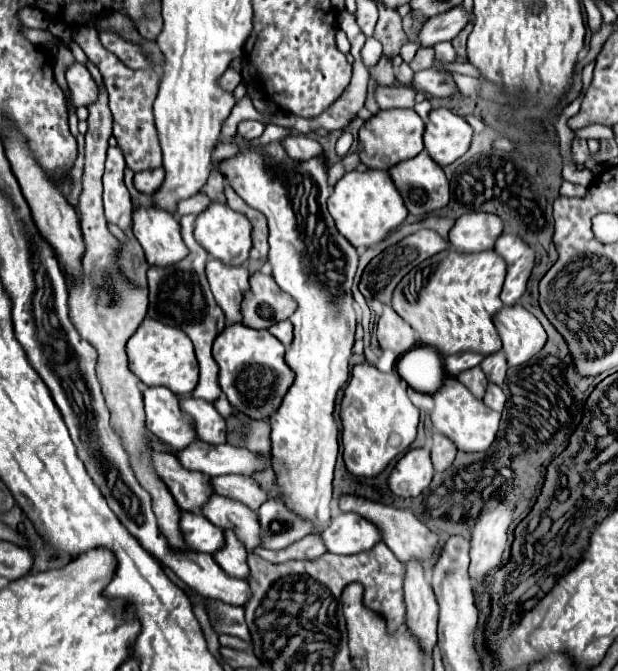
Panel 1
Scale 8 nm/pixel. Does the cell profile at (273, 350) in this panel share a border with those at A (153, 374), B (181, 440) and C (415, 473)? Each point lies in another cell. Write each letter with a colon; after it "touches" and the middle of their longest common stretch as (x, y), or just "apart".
A: apart
B: apart
C: apart

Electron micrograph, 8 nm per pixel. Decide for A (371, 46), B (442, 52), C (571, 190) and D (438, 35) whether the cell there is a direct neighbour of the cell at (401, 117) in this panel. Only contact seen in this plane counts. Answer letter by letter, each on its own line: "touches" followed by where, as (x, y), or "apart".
A: apart
B: apart
C: apart
D: apart

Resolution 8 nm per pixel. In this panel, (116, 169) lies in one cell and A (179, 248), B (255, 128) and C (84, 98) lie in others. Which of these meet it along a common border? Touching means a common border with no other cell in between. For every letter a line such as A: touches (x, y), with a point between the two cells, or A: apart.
A: touches (131, 217)
B: apart
C: apart

